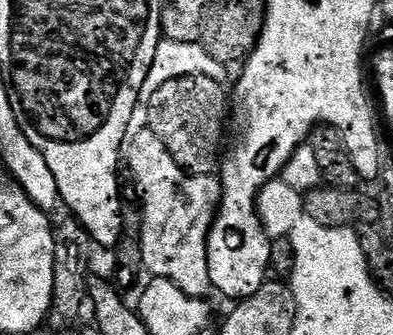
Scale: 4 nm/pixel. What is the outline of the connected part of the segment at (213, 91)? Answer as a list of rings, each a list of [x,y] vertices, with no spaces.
[[[181,72],[175,80],[167,80],[167,84],[163,84],[163,88],[159,88],[159,92],[155,92],[155,96],[147,100],[148,129],[153,130],[159,140],[163,140],[163,148],[171,152],[175,164],[179,164],[190,176],[213,176],[218,173],[219,163],[223,158],[221,141],[225,138],[225,126],[227,130],[227,119],[231,114],[231,98],[227,90],[225,94],[225,88],[222,83],[211,80],[211,76],[203,76],[199,72]]]

